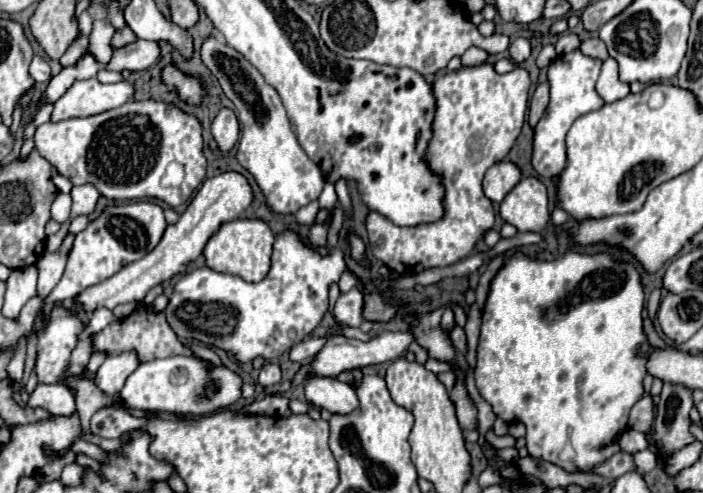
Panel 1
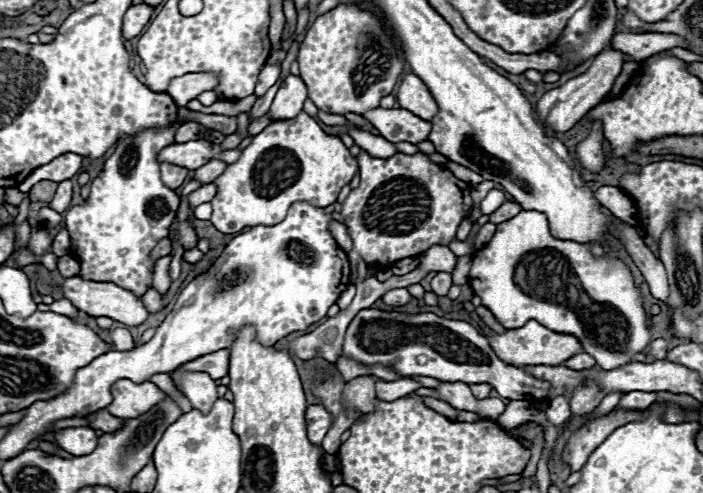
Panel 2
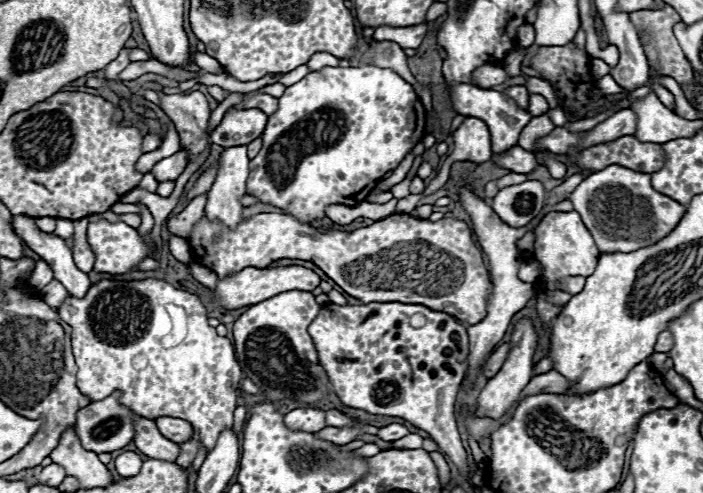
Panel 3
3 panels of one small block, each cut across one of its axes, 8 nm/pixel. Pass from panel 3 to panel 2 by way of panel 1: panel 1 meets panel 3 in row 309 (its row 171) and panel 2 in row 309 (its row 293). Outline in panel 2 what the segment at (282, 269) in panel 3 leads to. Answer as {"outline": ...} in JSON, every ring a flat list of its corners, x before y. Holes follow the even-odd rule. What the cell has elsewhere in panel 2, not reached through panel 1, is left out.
{"outline":[[74,276,66,278,60,290,64,298,90,316,108,316,124,326,140,326,150,316,140,296,110,282,86,282]]}

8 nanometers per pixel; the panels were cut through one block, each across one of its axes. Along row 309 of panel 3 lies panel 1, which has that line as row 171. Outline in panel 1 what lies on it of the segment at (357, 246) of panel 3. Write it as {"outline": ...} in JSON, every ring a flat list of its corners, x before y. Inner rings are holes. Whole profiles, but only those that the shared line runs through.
{"outline":[[490,62,476,68,460,68,440,76,432,94,436,100,432,138,424,160,432,174,438,174,444,188,444,214,436,222,418,226,396,226,392,220,370,210,366,218,370,252,396,274,414,276,426,268,452,266,466,258,482,234,494,224,492,202,482,192,486,170,500,162,516,142,526,108,528,108,530,78,524,68,514,68,508,74,498,74]]}

